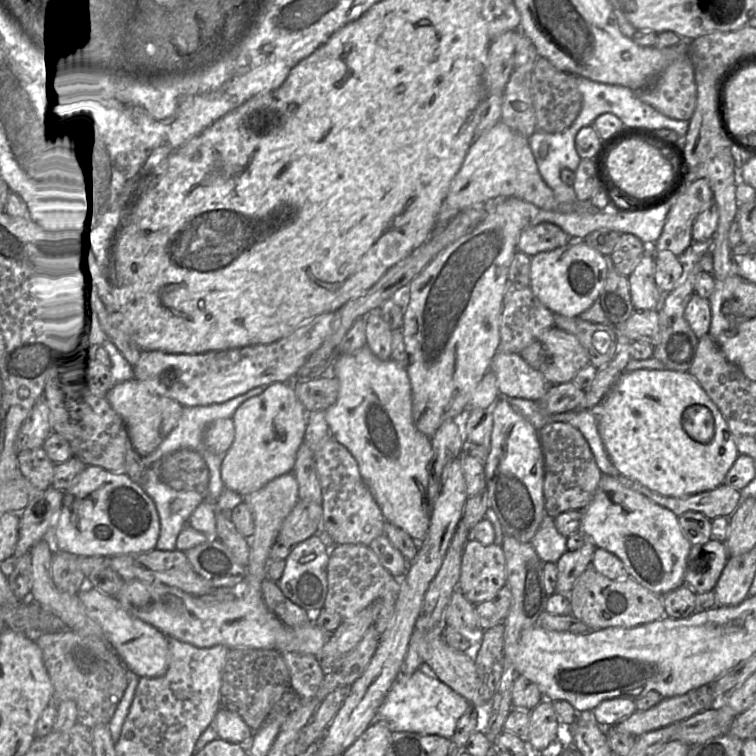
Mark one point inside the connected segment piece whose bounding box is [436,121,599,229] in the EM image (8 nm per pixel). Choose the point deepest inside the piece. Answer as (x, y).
(499, 163)

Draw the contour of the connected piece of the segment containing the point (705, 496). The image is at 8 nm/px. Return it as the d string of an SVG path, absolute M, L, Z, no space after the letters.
M619 476L620 482L627 488L638 492L652 502L672 511L677 517L688 511L699 512L710 521L717 517L728 518L741 502L739 490L726 485L719 485L716 488L693 494L686 497L674 498L660 495L637 481Z

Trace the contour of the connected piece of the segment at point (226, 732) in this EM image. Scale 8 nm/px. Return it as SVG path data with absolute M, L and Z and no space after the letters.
M220 707L215 718L217 737L231 743L243 744L247 747L254 731L235 712Z

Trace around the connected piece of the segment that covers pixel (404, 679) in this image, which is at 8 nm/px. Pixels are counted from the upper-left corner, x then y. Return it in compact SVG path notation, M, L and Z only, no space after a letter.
M417 670L409 676L399 675L379 707L378 716L392 732L415 732L424 735L439 735L451 739L457 721L466 712L469 702L441 682Z

